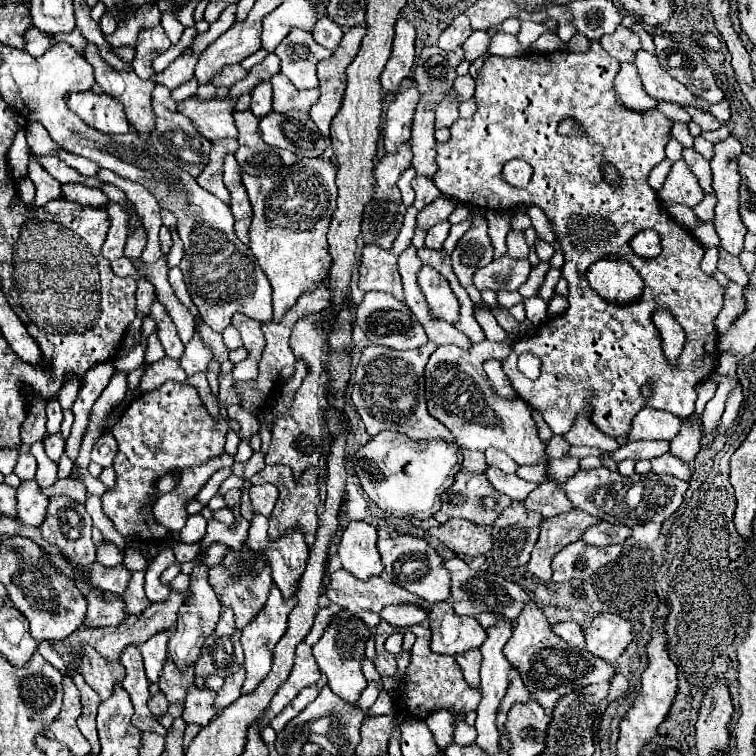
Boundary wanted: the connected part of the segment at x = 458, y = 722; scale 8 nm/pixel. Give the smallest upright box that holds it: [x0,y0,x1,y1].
[454,715,476,745]

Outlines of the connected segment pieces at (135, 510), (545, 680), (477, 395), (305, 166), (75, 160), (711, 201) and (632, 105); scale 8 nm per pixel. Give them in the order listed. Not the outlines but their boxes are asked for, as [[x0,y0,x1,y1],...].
[[102,381,226,541],[504,601,616,713],[424,341,548,465],[242,159,338,321],[58,151,98,175],[694,195,716,221],[614,65,656,111]]

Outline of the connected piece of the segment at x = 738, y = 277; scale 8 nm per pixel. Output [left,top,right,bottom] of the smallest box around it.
[718,247,748,287]

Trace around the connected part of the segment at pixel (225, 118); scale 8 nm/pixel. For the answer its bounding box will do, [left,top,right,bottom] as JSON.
[178,99,238,141]

